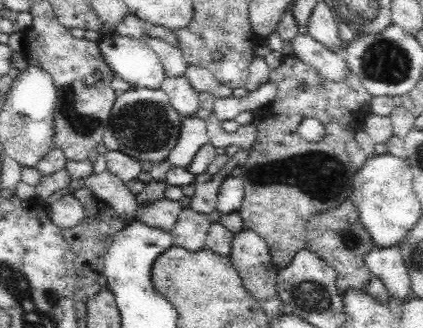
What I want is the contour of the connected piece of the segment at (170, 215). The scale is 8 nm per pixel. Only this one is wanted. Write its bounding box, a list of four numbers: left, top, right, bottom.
[135,197,182,232]

